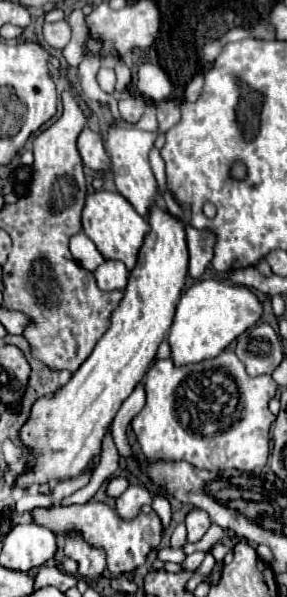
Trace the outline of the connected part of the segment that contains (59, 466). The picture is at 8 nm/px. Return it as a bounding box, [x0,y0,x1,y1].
[16,203,188,487]

